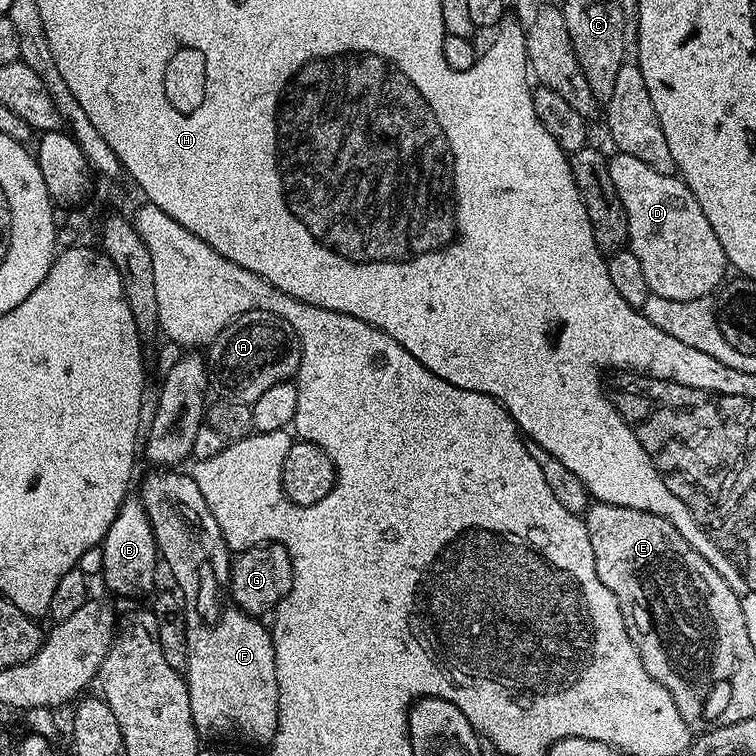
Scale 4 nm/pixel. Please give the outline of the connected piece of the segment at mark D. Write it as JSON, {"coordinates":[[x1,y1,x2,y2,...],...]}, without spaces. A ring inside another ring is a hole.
{"coordinates":[[617,151,615,155,608,156,610,182,614,182,618,198,622,198,628,223,627,247,642,265,642,274,646,277,649,293,670,298,674,302,711,297,725,283,724,271,729,271,730,265,722,250,722,242,718,242,710,221,706,219,706,214,702,214,702,206,698,206,698,198,694,198,694,194,685,186,679,175,658,174,658,170,650,170,646,162,634,158,634,154]]}

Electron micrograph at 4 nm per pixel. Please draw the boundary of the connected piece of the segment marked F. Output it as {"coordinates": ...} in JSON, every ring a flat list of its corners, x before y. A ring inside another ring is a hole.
{"coordinates":[[152,470,152,473,140,484,139,501,144,505,146,514,150,518,150,526,154,530,156,539,156,551,159,559,168,567,168,572,172,575,175,591,184,602,184,617,186,618,186,650,188,651,188,666,186,669,186,679,188,682,188,693,190,694,190,714,196,727,197,733,208,736,221,736,221,741,236,742,232,740,245,740,248,744,271,745,278,730,278,674,274,666,274,646,272,645,271,631,263,628,261,621,257,617,249,616,243,612,230,595,230,549,227,542,222,538,222,530,218,530,218,522,214,522,214,514,210,514,210,506,206,506,206,498,202,498,202,490,198,490,198,482,184,470]]}

